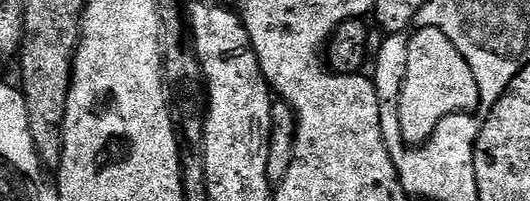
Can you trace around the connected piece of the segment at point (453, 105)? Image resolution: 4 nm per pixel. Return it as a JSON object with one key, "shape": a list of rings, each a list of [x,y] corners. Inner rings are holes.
{"shape":[[[437,26],[419,28],[406,41],[401,93],[397,97],[399,130],[409,146],[424,145],[447,116],[468,113],[480,105],[478,82],[457,46]]]}

